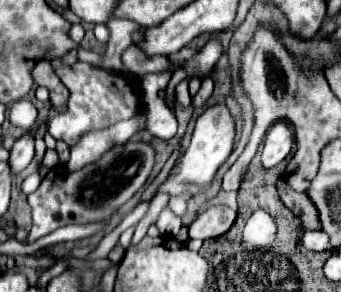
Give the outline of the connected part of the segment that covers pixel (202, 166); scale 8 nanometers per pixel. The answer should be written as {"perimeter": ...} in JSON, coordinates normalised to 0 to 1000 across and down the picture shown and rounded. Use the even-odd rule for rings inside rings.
{"perimeter":[[[639,353],[610,366],[581,408],[575,408],[575,435],[563,455],[563,490],[551,503],[551,517],[534,531],[528,565],[522,565],[522,592],[510,606],[499,606],[469,654],[493,654],[499,668],[528,668],[540,661],[563,627],[581,647],[598,647],[616,634],[616,620],[628,613],[639,572],[674,538],[680,503],[686,503],[686,476],[692,476],[692,408],[674,387],[663,353]]]}

